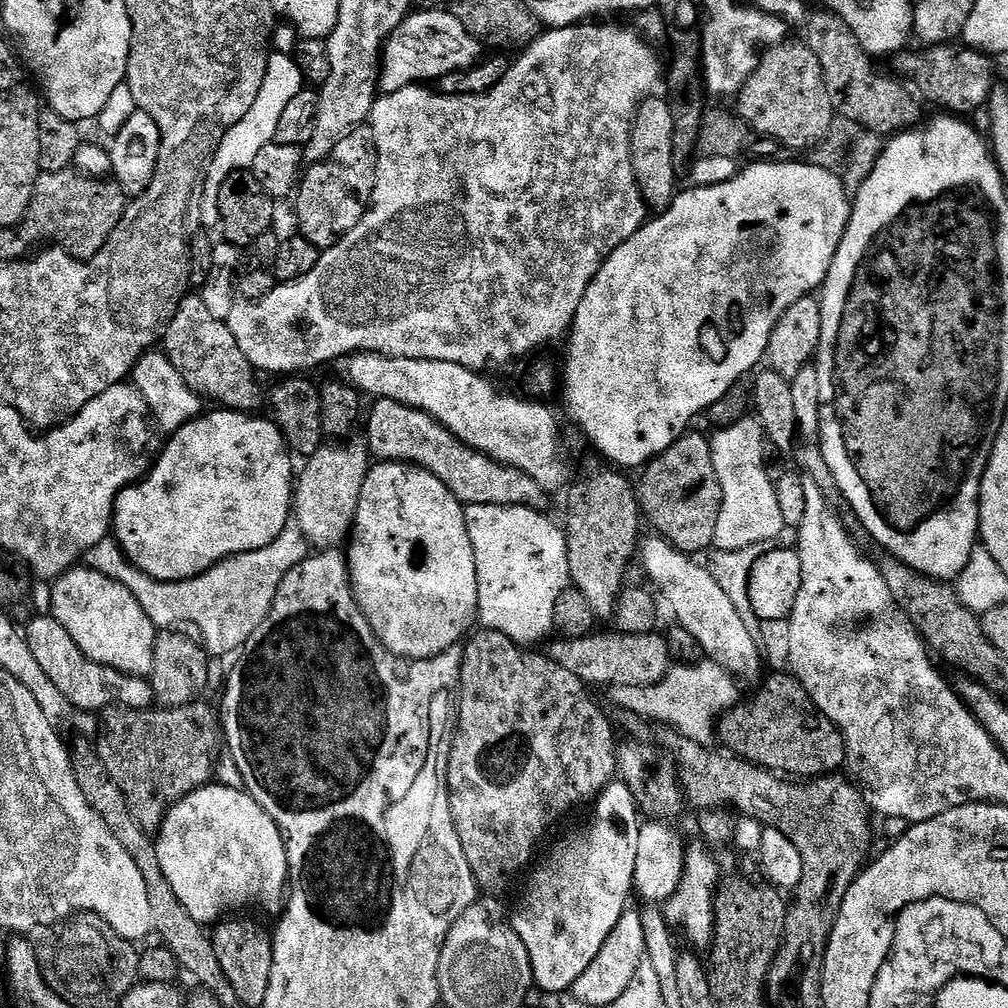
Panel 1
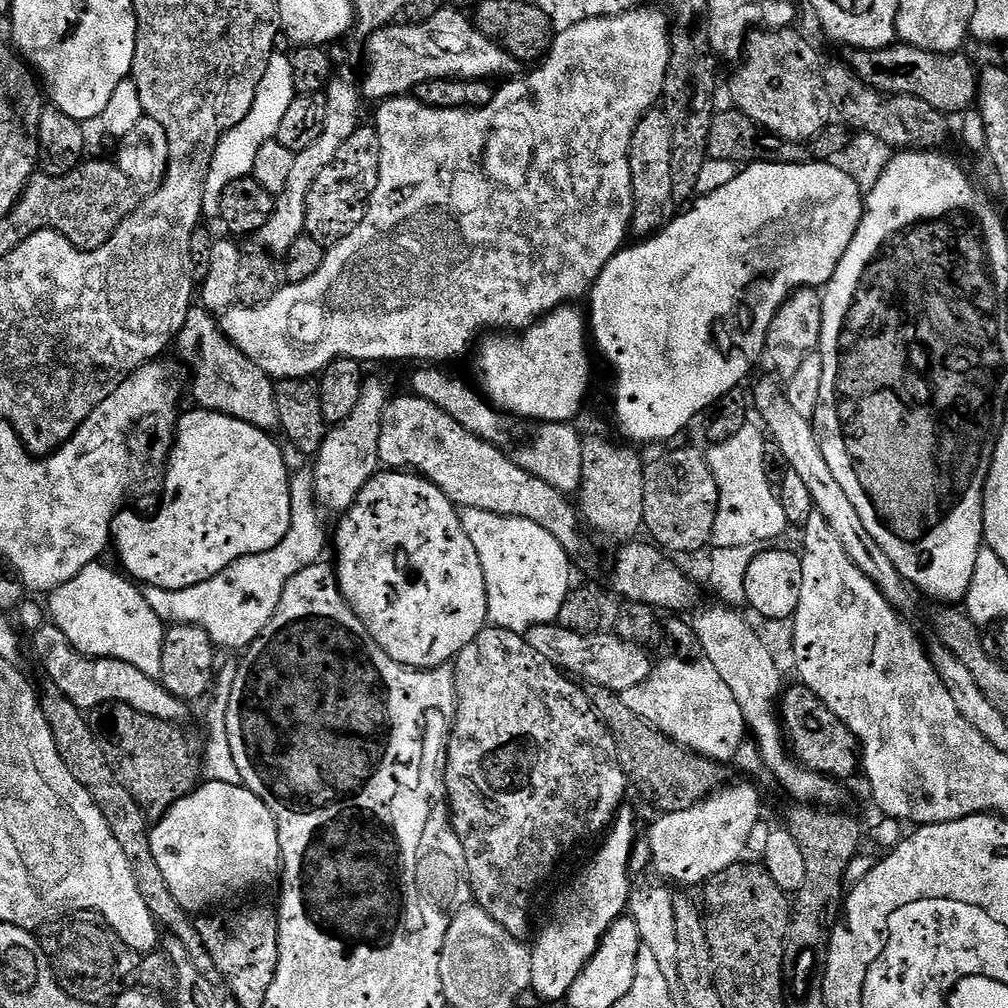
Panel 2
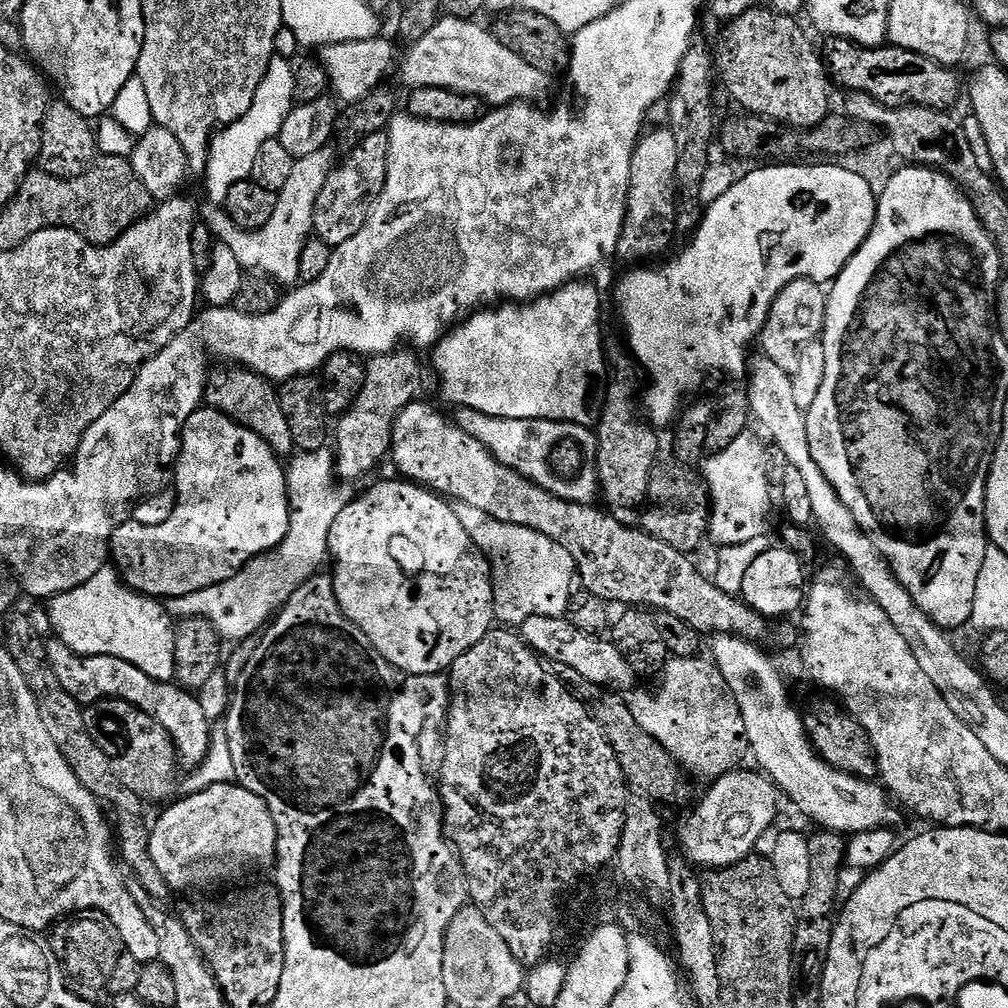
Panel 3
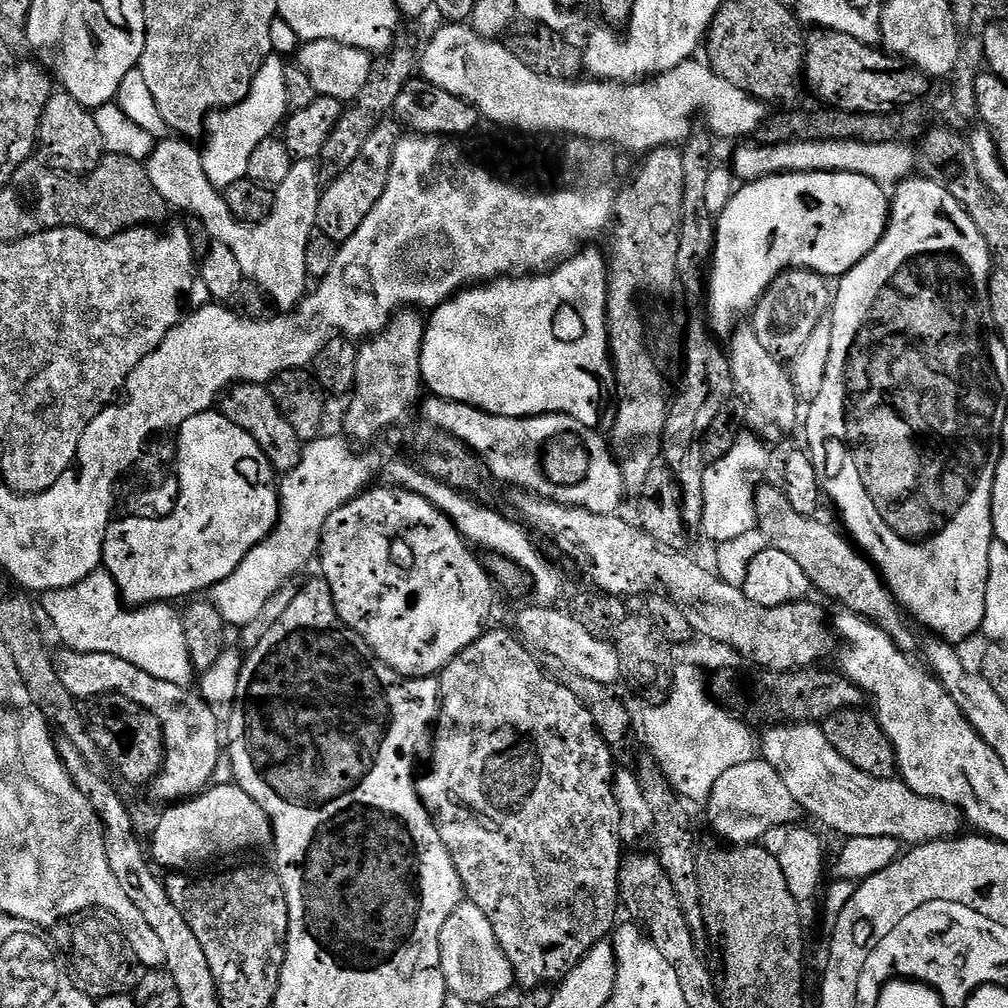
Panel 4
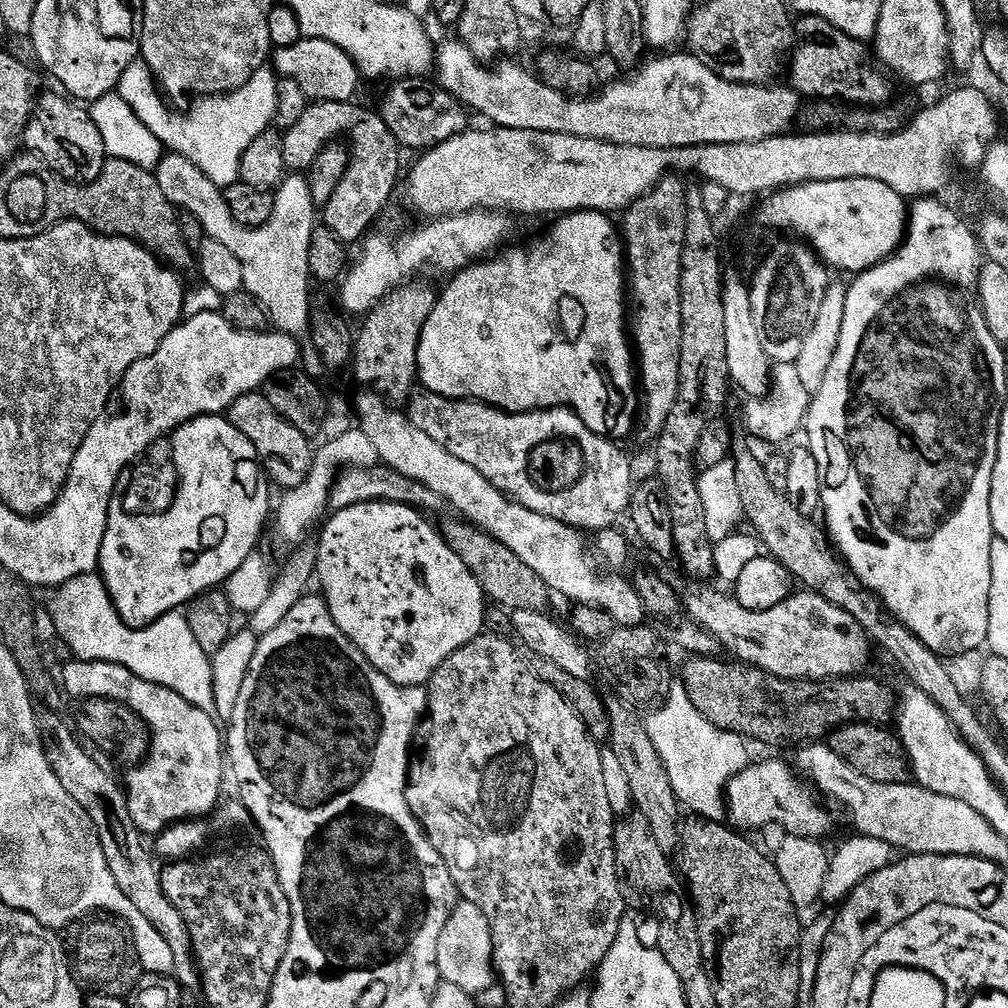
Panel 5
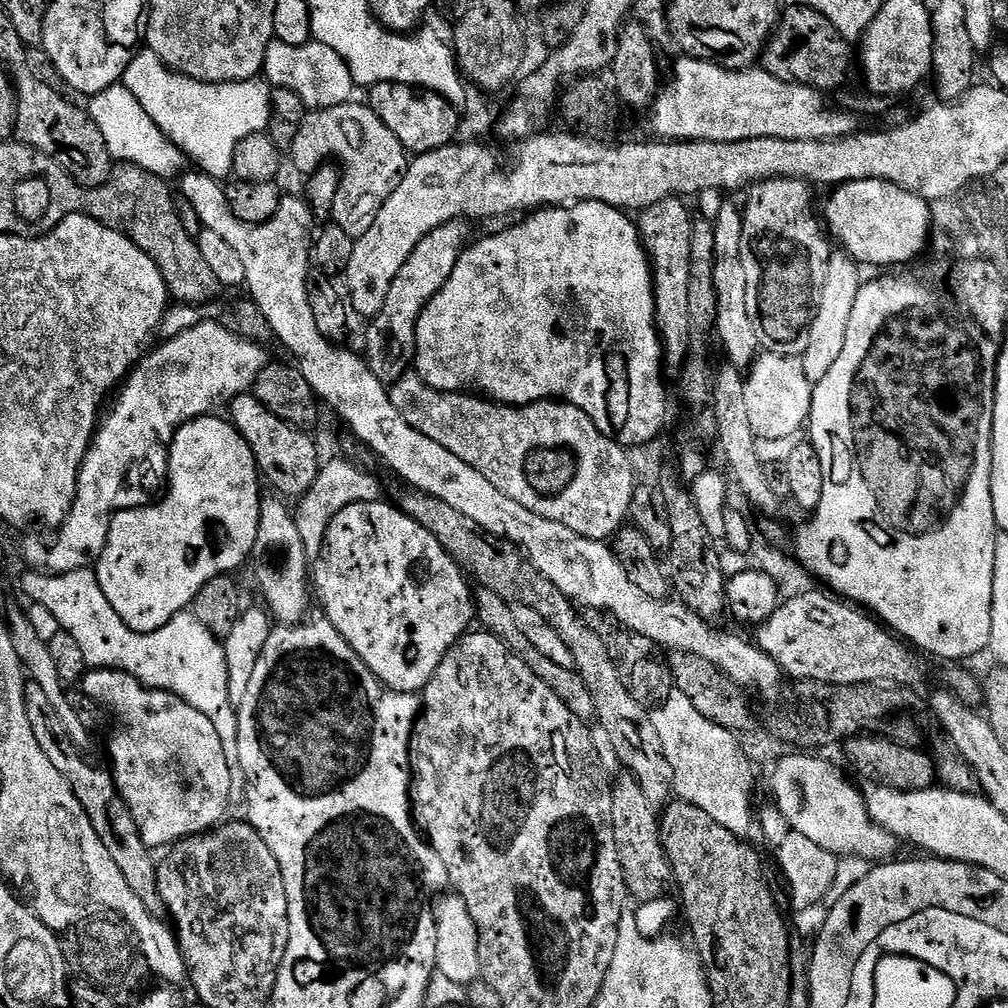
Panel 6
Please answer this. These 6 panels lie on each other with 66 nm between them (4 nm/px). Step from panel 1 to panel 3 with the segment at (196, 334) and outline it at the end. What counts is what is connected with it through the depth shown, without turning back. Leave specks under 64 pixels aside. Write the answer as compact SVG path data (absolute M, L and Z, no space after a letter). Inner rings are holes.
M232 366L227 370L229 372L213 371L209 375L208 389L204 392L204 404L258 434L258 438L270 445L277 456L291 457L296 443L294 438L290 438L290 425L286 423L286 414L282 414L277 385L257 372L250 371L249 368Z

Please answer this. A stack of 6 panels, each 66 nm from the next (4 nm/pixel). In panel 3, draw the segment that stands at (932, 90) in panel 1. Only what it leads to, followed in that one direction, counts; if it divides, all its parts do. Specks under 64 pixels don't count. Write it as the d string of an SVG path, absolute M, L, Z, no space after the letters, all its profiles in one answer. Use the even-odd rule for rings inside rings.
M832 38L822 48L826 61L826 71L833 81L836 80L849 93L861 92L876 99L886 107L896 108L904 105L952 110L962 100L962 82L955 67L947 68L924 55L901 47L884 44L878 48L863 48L853 40Z

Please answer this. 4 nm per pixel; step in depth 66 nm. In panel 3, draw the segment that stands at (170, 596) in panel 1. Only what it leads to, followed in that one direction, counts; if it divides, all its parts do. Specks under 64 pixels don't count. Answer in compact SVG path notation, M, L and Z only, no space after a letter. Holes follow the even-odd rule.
M325 446L313 452L300 452L291 457L286 468L288 477L288 510L290 526L286 538L262 556L257 556L241 572L226 582L206 586L206 590L194 590L194 594L174 596L167 601L169 616L187 618L197 616L210 621L218 634L229 642L239 642L259 633L283 608L284 604L302 582L317 575L329 559L328 539L334 518L346 510L358 492L351 483L341 482L336 475L336 458L331 447Z

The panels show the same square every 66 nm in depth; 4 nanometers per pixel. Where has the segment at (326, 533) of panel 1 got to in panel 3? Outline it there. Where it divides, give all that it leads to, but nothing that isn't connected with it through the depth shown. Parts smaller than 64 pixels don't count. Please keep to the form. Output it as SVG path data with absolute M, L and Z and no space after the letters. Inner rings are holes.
M397 350L371 357L365 363L365 381L361 393L348 411L334 424L334 455L336 475L341 481L356 482L359 476L372 472L380 459L389 455L392 446L392 426L406 406L417 403L424 372L420 360L412 350ZM408 351L408 352L404 352ZM337 422L337 424L336 424ZM336 440L336 444L335 444Z

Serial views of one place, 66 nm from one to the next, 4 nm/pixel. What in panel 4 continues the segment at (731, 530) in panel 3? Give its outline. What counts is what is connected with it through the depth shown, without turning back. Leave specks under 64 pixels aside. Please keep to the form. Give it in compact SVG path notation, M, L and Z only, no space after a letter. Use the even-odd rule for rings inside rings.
M745 430L740 433L740 437L734 442L734 446L730 446L730 454L726 454L722 458L711 461L705 467L704 481L702 482L702 490L704 491L704 513L702 514L702 522L699 531L704 532L704 536L708 540L712 540L713 545L722 542L730 542L730 538L739 538L740 535L747 532L757 531L756 527L756 489L757 485L752 484L752 475L763 466L768 460L768 452L765 441L759 435L753 434L751 431Z

